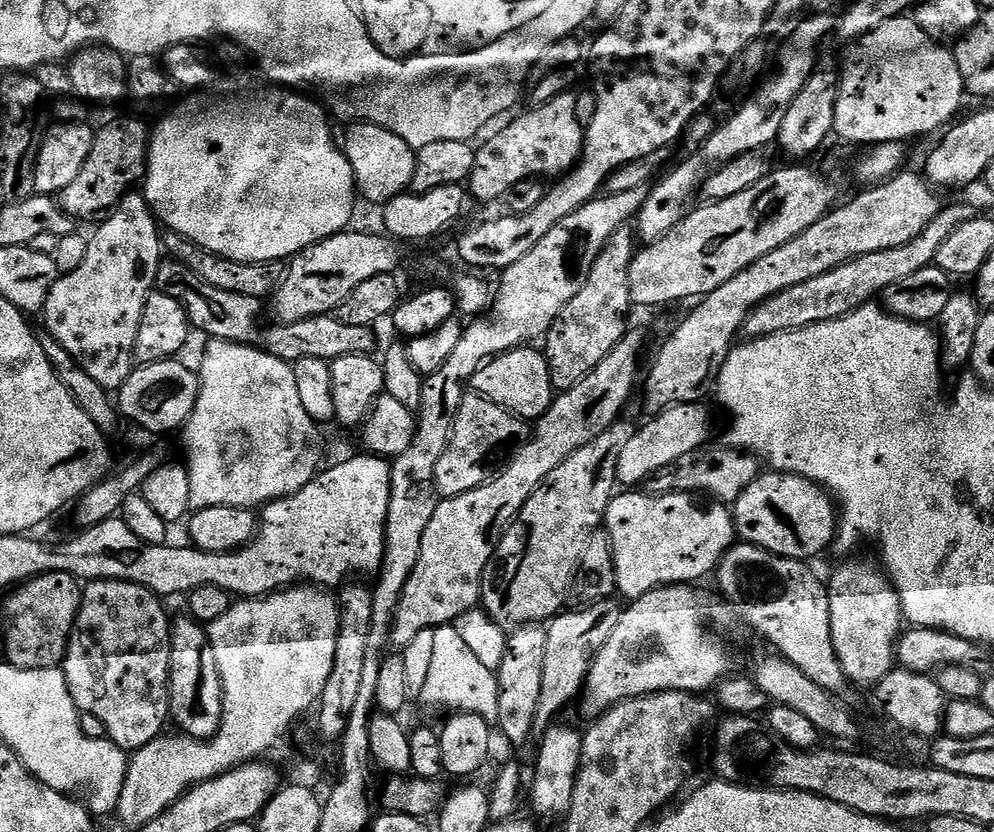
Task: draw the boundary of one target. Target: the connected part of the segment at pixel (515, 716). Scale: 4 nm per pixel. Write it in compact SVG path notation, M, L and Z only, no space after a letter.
M526 624L507 637L504 660L498 671L498 732L512 744L520 744L535 727L539 695L542 693L542 674L548 649L548 629L538 624Z

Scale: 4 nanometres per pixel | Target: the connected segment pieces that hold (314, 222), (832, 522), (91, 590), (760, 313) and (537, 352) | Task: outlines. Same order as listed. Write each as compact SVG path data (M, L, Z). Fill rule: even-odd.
M280 86L267 87L261 92L244 92L241 96L224 96L221 100L189 99L192 100L189 104L184 104L181 108L173 107L163 117L165 120L157 128L154 128L150 136L148 166L142 181L142 195L148 201L152 211L156 213L157 221L171 231L177 232L179 236L193 240L197 248L225 256L227 260L250 263L287 261L297 252L309 248L311 244L317 244L319 240L337 236L340 232L345 231L351 225L348 223L352 220L352 211L356 208L356 200L358 201L354 170L343 151L338 147L337 141L336 144L332 141L332 128L328 125L329 113L319 103L316 105L314 101L307 100L304 97L307 95L301 94L299 91L285 90Z
M768 470L757 476L754 482L750 482L750 486L746 486L746 490L742 490L736 503L731 505L731 509L737 537L745 544L753 544L767 552L773 552L775 556L808 562L811 561L811 556L830 548L834 540L838 512L834 507L833 497L814 481L801 476L792 476L788 472Z
M90 580L83 585L80 597L78 618L74 622L74 630L68 639L68 649L64 655L62 678L70 690L70 698L74 698L76 709L86 714L94 714L106 726L107 739L112 740L123 752L134 753L142 746L154 742L159 736L165 735L167 724L170 724L172 711L172 620L164 609L165 601L150 591L146 586L138 586L134 582L125 580Z
M948 203L940 213L914 238L914 242L906 242L906 246L898 246L894 250L878 250L878 254L862 254L862 258L854 258L826 274L818 274L818 278L810 278L810 282L802 282L798 286L790 286L790 290L782 290L782 294L774 294L765 304L760 304L746 318L743 335L749 341L761 340L767 336L777 336L783 332L797 332L806 326L814 326L822 322L830 322L850 314L865 304L875 301L884 293L886 286L894 286L909 274L918 274L918 270L933 267L938 250L962 222L971 220L974 215L964 204Z
M536 346L512 348L480 365L470 381L473 393L520 417L525 422L535 422L552 408L554 389L550 378L550 366L543 351Z

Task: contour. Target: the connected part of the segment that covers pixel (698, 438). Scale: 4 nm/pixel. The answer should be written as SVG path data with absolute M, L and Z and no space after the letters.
M703 403L679 404L664 412L655 413L649 424L641 423L626 446L622 446L616 467L617 481L625 489L635 489L643 485L640 484L643 480L644 483L651 481L657 472L663 472L665 468L678 463L686 454L701 451L712 436L712 416L704 407Z

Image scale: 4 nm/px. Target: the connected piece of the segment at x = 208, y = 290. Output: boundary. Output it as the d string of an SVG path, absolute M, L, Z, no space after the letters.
M168 258L161 263L158 274L156 275L155 291L162 294L170 294L170 298L174 298L174 302L178 302L184 309L188 311L188 322L193 329L196 328L200 332L205 332L205 337L214 340L229 340L235 344L246 344L249 346L259 345L263 351L277 356L280 360L295 362L304 358L318 358L331 362L342 358L343 356L367 356L375 353L376 336L372 328L363 328L362 326L346 326L346 322L336 319L335 315L311 316L302 322L294 322L293 324L273 323L273 328L268 328L260 336L260 307L261 301L246 294L230 294L218 290L218 286L210 286L210 282L206 282L192 269L178 261Z

